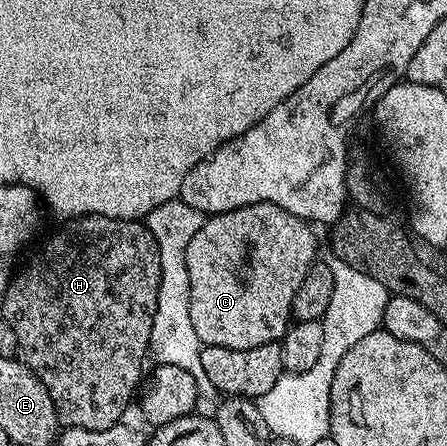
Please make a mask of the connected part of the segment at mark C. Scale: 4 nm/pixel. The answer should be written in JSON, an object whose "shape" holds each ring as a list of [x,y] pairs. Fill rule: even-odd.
{"shape":[[[257,202],[241,206],[235,210],[229,210],[223,214],[212,214],[205,219],[203,226],[187,248],[188,277],[191,280],[190,315],[192,316],[192,328],[196,328],[196,336],[202,341],[203,346],[219,346],[220,348],[260,348],[260,344],[281,343],[286,335],[286,329],[292,325],[292,300],[296,300],[296,292],[304,276],[308,276],[308,268],[316,260],[314,254],[318,250],[318,242],[314,239],[315,227],[304,218],[292,216],[284,208],[280,208],[271,202]]]}

